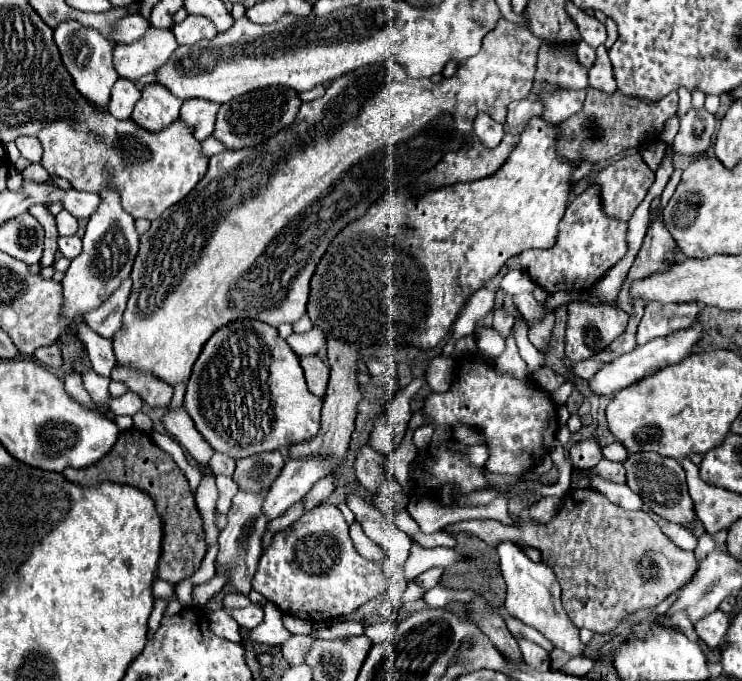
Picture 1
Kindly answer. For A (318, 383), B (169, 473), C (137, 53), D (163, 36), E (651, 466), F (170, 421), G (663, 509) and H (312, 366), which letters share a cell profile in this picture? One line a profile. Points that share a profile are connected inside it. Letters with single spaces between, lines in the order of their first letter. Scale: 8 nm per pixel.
A H
B
C D
E G
F

